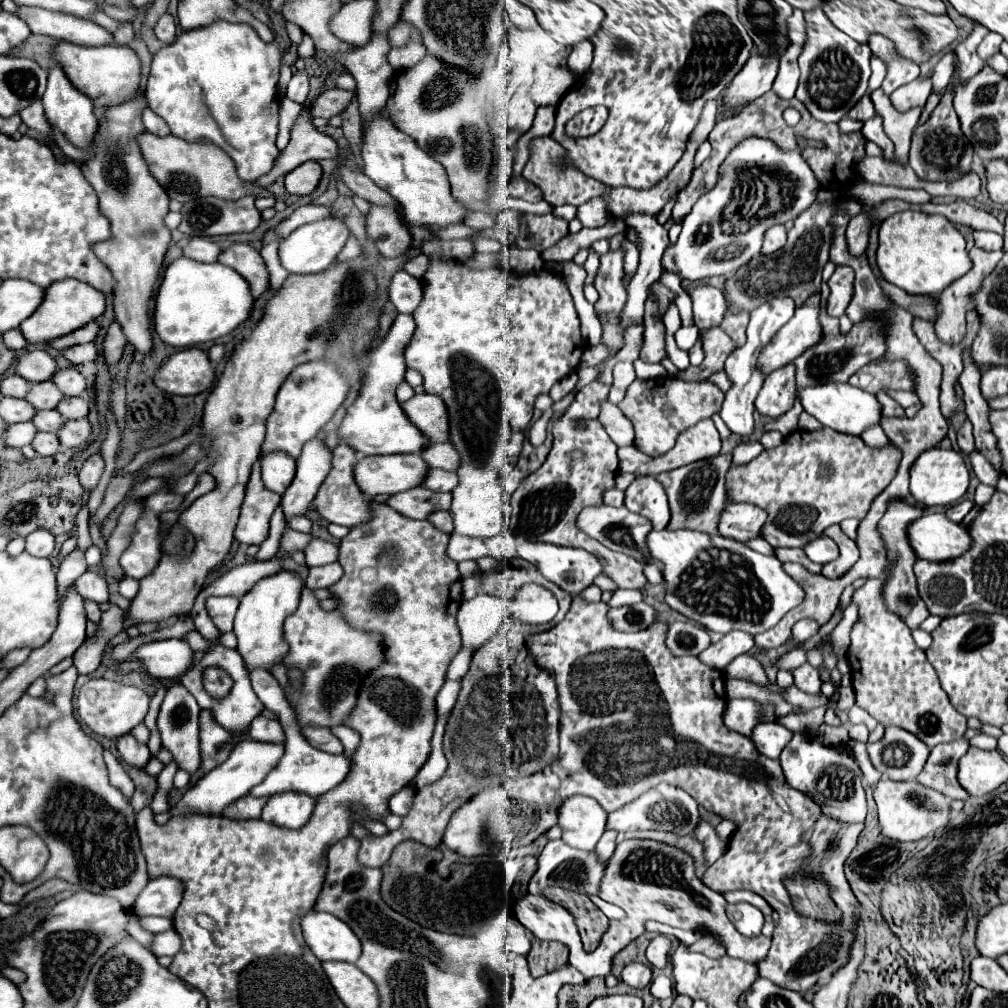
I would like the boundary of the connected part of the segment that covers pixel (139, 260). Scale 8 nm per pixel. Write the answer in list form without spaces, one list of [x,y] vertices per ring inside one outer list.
[[[132,100],[124,102],[120,106],[110,106],[106,112],[108,126],[104,132],[98,132],[98,152],[94,160],[82,164],[84,178],[92,184],[92,188],[98,194],[98,208],[100,212],[110,220],[112,236],[100,244],[92,244],[92,252],[96,252],[98,260],[108,266],[112,276],[116,276],[116,288],[114,288],[114,314],[116,322],[122,326],[124,336],[136,346],[140,352],[150,352],[152,348],[152,336],[150,336],[150,324],[148,324],[148,300],[154,292],[154,284],[158,280],[166,248],[170,244],[170,230],[164,226],[164,216],[168,214],[168,196],[164,188],[150,176],[148,166],[138,150],[136,136],[144,132],[140,114],[146,106],[146,100]]]

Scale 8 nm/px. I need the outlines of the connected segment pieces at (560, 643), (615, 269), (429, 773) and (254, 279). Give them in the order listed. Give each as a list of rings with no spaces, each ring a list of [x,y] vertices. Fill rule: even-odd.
[[[574,596],[572,606],[570,606],[570,612],[566,614],[566,618],[564,618],[560,624],[556,624],[552,630],[546,630],[546,632],[540,632],[540,634],[528,638],[528,650],[530,650],[530,654],[534,656],[536,664],[542,666],[542,668],[546,668],[546,670],[552,670],[554,676],[556,676],[558,694],[560,694],[560,708],[562,708],[562,716],[560,716],[560,756],[558,756],[548,768],[544,768],[542,772],[532,774],[532,776],[526,776],[526,778],[514,780],[514,782],[512,782],[512,790],[508,790],[506,786],[496,786],[496,788],[492,788],[492,790],[480,792],[478,796],[474,796],[472,800],[468,800],[464,806],[460,806],[460,808],[452,814],[452,818],[450,818],[450,822],[448,822],[448,828],[446,828],[446,832],[444,832],[444,844],[446,844],[448,848],[452,848],[454,852],[462,854],[462,856],[498,854],[504,846],[510,846],[510,844],[514,844],[514,842],[518,842],[518,846],[524,846],[524,844],[532,842],[534,838],[538,838],[540,834],[544,834],[550,826],[556,824],[556,808],[558,808],[566,798],[570,798],[570,796],[574,796],[574,794],[590,796],[590,798],[598,800],[598,804],[600,804],[606,812],[614,812],[614,810],[622,808],[624,804],[636,800],[638,796],[642,796],[642,794],[648,792],[650,788],[656,788],[656,786],[662,784],[662,782],[672,784],[672,786],[678,786],[678,788],[684,788],[688,794],[694,796],[694,800],[696,800],[700,806],[704,806],[706,810],[710,810],[710,812],[714,812],[714,814],[720,814],[722,818],[730,818],[730,820],[734,820],[734,822],[738,824],[738,830],[736,830],[734,836],[730,838],[730,844],[728,844],[726,854],[724,854],[722,858],[718,858],[718,860],[706,870],[702,882],[704,882],[708,888],[712,888],[712,890],[716,890],[716,892],[720,892],[720,894],[726,892],[726,890],[740,890],[740,888],[752,890],[752,892],[760,894],[760,896],[780,914],[780,920],[778,920],[778,924],[776,924],[776,928],[774,928],[774,934],[772,934],[772,948],[770,948],[768,956],[766,956],[764,960],[760,960],[760,964],[756,964],[756,966],[760,968],[760,976],[762,976],[762,978],[768,978],[770,982],[774,982],[774,984],[780,986],[780,988],[788,988],[788,990],[796,990],[796,992],[804,994],[808,988],[812,988],[812,986],[818,982],[818,966],[820,966],[820,978],[822,978],[822,980],[828,980],[828,978],[832,976],[832,972],[834,972],[836,968],[840,968],[840,966],[848,960],[848,948],[850,948],[852,938],[854,938],[852,932],[848,932],[848,930],[852,930],[852,928],[848,928],[848,924],[852,924],[852,922],[850,922],[850,916],[858,912],[858,900],[854,898],[854,894],[852,894],[852,890],[850,890],[850,886],[848,886],[848,882],[846,882],[846,878],[844,878],[842,866],[844,866],[846,856],[848,856],[848,854],[852,852],[852,848],[856,846],[856,838],[858,838],[858,834],[860,834],[860,830],[862,830],[862,824],[842,824],[842,822],[836,822],[836,820],[830,820],[830,818],[822,816],[818,804],[814,804],[814,802],[812,802],[810,798],[806,798],[802,792],[798,792],[798,790],[794,790],[794,788],[790,788],[790,786],[786,784],[778,760],[768,760],[766,756],[760,756],[760,752],[756,752],[756,746],[752,744],[750,738],[746,738],[746,736],[742,736],[742,734],[738,734],[738,732],[734,732],[734,730],[728,730],[728,728],[724,726],[724,722],[722,722],[722,708],[726,706],[724,674],[722,674],[720,670],[714,670],[714,668],[702,664],[696,656],[678,656],[678,658],[672,656],[672,652],[668,652],[668,646],[664,644],[664,636],[666,636],[666,632],[668,632],[668,624],[656,622],[652,628],[646,628],[646,630],[640,632],[640,634],[624,634],[624,632],[616,632],[616,630],[608,624],[608,620],[606,620],[606,610],[608,610],[608,606],[606,606],[604,602],[592,604],[592,602],[584,602],[584,600],[580,600],[580,598]],[[812,852],[814,852],[814,864],[804,864],[804,860],[806,860]],[[802,864],[804,864],[806,870],[810,868],[810,870],[822,872],[822,876],[830,882],[830,886],[832,886],[832,900],[834,900],[836,906],[848,916],[846,926],[840,928],[840,926],[820,924],[820,922],[816,922],[816,920],[808,920],[808,918],[802,918],[802,916],[798,916],[796,912],[792,912],[788,894],[786,894],[786,890],[784,890],[784,886],[782,886],[782,878],[788,876],[788,874],[792,874],[792,872],[796,872],[796,870],[800,870]]]
[[[622,250],[608,252],[600,258],[600,268],[594,278],[594,288],[598,290],[600,298],[594,304],[596,312],[602,322],[602,344],[610,350],[616,350],[624,344],[622,328],[620,328],[620,314],[626,306],[626,290],[622,286]]]
[[[438,724],[438,728],[434,730],[434,738],[431,739],[430,758],[426,760],[426,764],[420,768],[418,776],[414,778],[414,788],[416,790],[438,782],[444,776],[446,768],[448,768],[446,756],[442,752],[442,734],[444,734],[444,728],[442,728],[442,724]]]
[[[232,244],[218,256],[218,262],[236,270],[250,284],[250,292],[254,298],[262,296],[262,292],[268,288],[266,264],[260,252],[254,250],[250,244]]]

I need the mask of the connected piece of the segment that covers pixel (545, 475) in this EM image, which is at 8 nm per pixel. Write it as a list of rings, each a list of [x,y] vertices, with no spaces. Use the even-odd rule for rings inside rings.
[[[604,362],[598,364],[596,370],[598,370],[596,378],[578,390],[568,410],[552,420],[552,434],[554,434],[552,450],[548,452],[546,462],[534,474],[530,474],[514,492],[512,498],[514,510],[510,524],[514,530],[518,530],[524,538],[532,542],[574,546],[592,552],[604,564],[602,574],[614,580],[618,588],[640,590],[648,582],[642,564],[632,562],[628,556],[622,556],[620,552],[608,550],[606,546],[598,544],[592,538],[586,538],[586,534],[576,526],[576,516],[582,512],[582,508],[604,504],[604,492],[616,486],[616,476],[618,476],[618,456],[616,456],[618,448],[606,434],[604,426],[598,422],[600,406],[610,392],[610,384],[604,384],[600,380],[604,372]],[[576,418],[586,420],[586,430],[576,430],[572,426]]]

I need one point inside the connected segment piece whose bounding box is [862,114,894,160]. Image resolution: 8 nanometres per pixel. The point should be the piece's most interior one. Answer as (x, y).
(872, 131)

